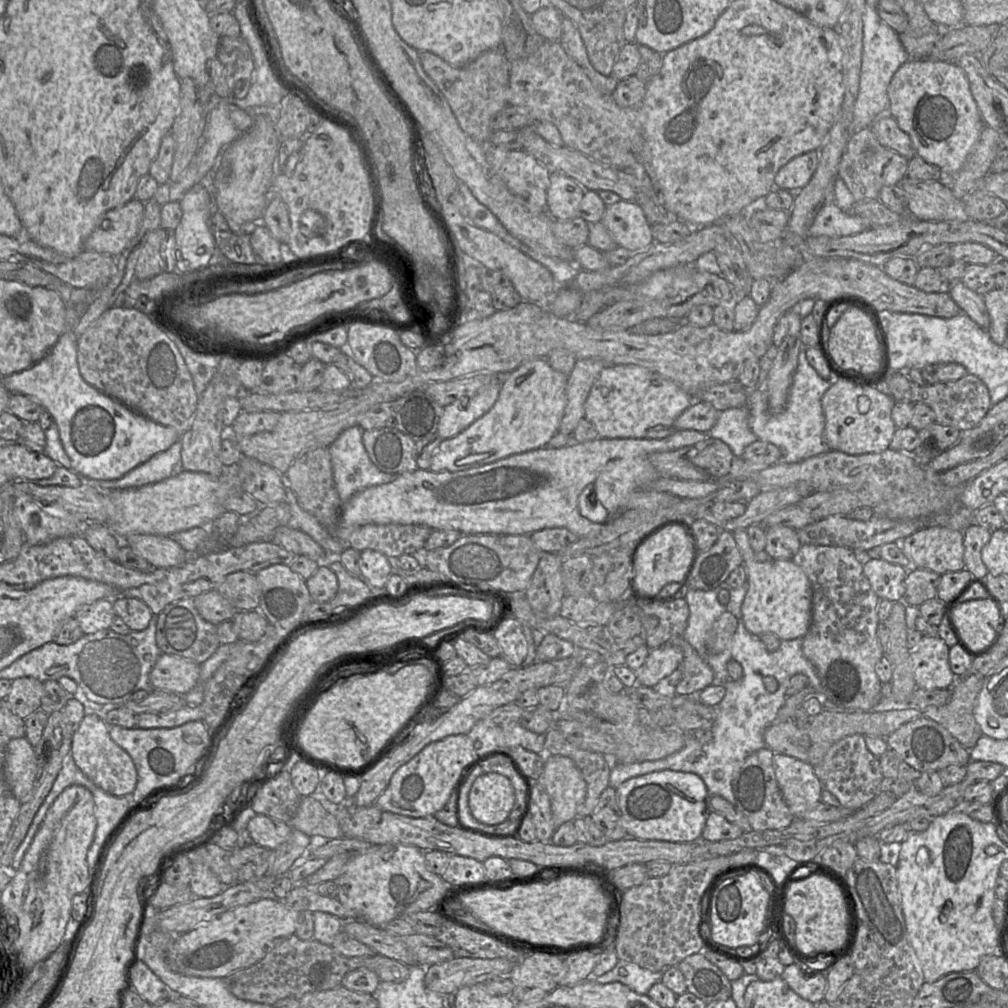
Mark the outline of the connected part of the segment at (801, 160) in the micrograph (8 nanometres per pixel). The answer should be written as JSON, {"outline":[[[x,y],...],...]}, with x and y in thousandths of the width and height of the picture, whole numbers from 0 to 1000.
{"outline":[[[809,149],[785,158],[769,174],[769,187],[779,188],[796,188],[808,173],[812,160],[812,152]]]}

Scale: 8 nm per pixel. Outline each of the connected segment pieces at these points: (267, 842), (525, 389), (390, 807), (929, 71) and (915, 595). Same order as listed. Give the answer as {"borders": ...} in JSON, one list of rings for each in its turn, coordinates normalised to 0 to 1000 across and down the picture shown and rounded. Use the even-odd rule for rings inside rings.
{"borders":[[[[256,808],[246,815],[245,823],[252,837],[269,844],[284,835],[290,826],[287,815]]],[[[541,355],[524,358],[505,371],[498,373],[496,390],[489,404],[453,432],[439,436],[429,451],[426,466],[453,468],[541,443],[555,428],[556,418],[562,403],[563,378],[563,373],[550,367]]],[[[461,728],[446,729],[429,736],[391,767],[372,799],[381,805],[405,811],[430,810],[442,799],[457,763],[472,749],[468,735]]],[[[904,59],[885,76],[881,85],[881,96],[881,112],[890,120],[892,127],[902,134],[909,154],[918,161],[931,165],[937,177],[947,175],[956,164],[977,125],[955,68],[948,62]]],[[[899,563],[901,570],[897,575],[898,589],[896,597],[912,602],[921,595],[930,592],[930,583],[934,570],[915,563]]]]}

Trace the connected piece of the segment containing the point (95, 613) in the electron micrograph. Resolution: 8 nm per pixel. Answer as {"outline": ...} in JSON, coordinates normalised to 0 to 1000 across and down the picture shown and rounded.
{"outline":[[[100,594],[81,601],[74,609],[83,629],[95,628],[109,623],[116,611],[112,602],[112,594]]]}

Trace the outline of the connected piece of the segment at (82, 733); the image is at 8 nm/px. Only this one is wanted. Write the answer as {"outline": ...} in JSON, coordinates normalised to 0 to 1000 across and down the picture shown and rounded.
{"outline":[[[85,707],[71,729],[70,745],[75,760],[103,786],[122,791],[131,788],[136,777],[136,765],[129,749],[109,731],[107,718],[93,707]]]}

